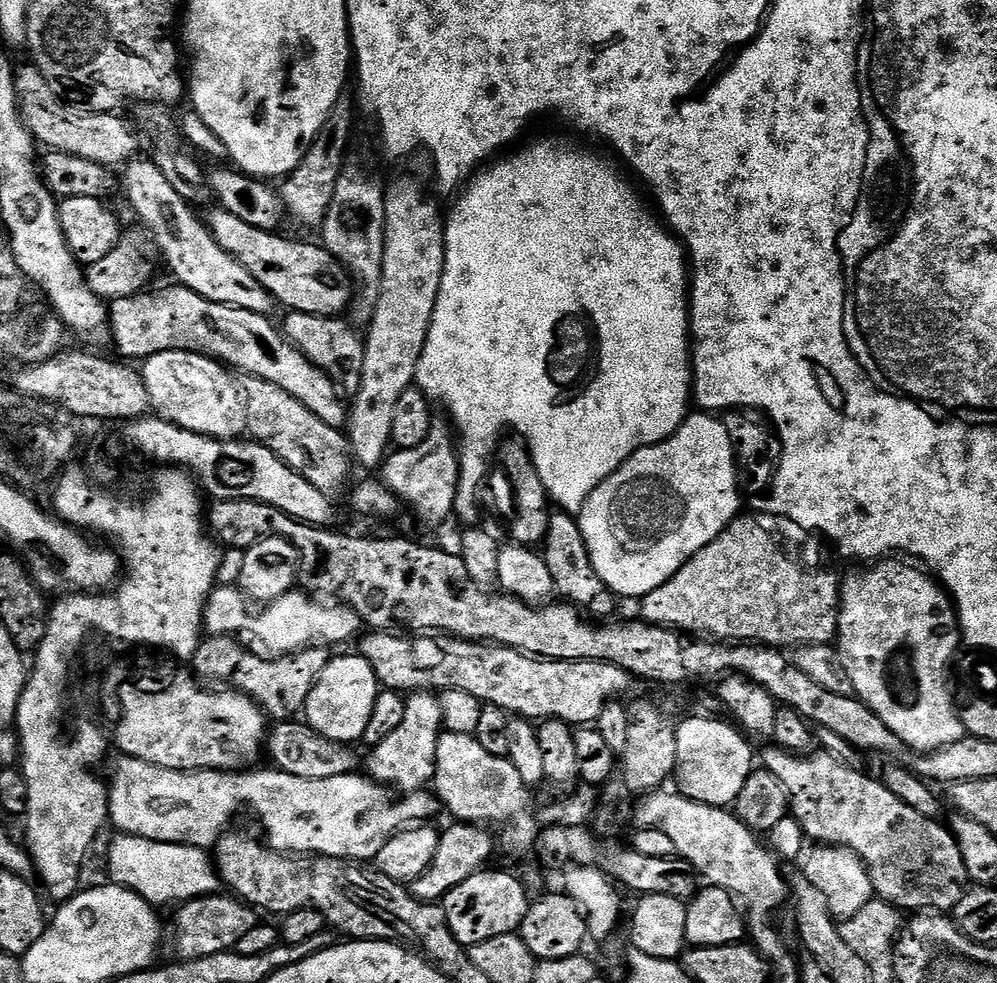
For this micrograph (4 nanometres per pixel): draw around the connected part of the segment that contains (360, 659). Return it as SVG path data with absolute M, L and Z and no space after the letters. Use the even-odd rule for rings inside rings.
M333 655L318 682L314 682L314 690L310 690L310 698L304 704L303 719L318 734L339 744L355 745L364 739L366 722L370 722L370 713L374 711L377 691L376 675L364 656Z

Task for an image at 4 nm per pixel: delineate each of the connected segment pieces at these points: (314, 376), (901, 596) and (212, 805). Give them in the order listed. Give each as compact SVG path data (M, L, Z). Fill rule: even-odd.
M171 286L161 292L145 290L134 296L118 298L110 304L110 340L116 343L116 348L121 352L123 359L128 362L143 362L149 356L159 352L199 352L205 356L211 356L213 360L219 360L229 369L235 370L244 376L262 378L266 382L274 382L274 386L282 386L286 394L298 398L302 406L309 408L322 422L326 422L331 428L343 429L346 424L346 404L341 393L324 371L311 364L305 356L294 347L291 340L284 335L279 327L276 328L268 321L269 317L262 312L246 310L226 306L218 302L210 302L194 290L183 286Z
M885 558L879 562L873 563L871 566L865 567L868 568L865 572L856 572L853 576L844 576L841 586L840 586L840 630L838 633L838 651L840 657L842 658L842 666L846 666L846 674L850 674L850 682L854 682L854 690L856 691L856 696L859 699L863 700L865 704L870 706L870 710L874 710L874 714L878 714L878 718L882 718L882 722L886 726L890 726L890 730L894 730L894 734L898 734L898 738L902 738L902 742L906 747L912 749L913 752L919 754L922 752L933 752L934 750L938 750L939 748L945 748L946 746L950 746L954 742L958 742L964 737L965 730L964 724L960 720L960 715L956 713L956 705L954 703L953 693L950 691L950 684L948 688L948 663L952 660L952 655L956 652L956 647L961 647L962 637L960 635L960 622L956 614L956 606L952 602L952 597L948 595L947 591L923 567L917 566L912 562L905 562L900 558Z
M121 755L119 759L108 789L108 819L111 827L116 827L115 831L125 836L141 836L163 844L188 844L192 848L211 849L231 825L228 823L231 822L232 815L249 804L268 835L268 847L276 852L372 862L375 861L378 850L386 846L393 834L409 827L413 822L431 821L431 816L438 809L437 797L431 791L409 792L403 798L397 798L385 785L377 784L367 774L315 780L294 778L294 774L286 774L272 766L235 772L217 770L215 767L201 768L198 772L179 772L136 760L132 756Z

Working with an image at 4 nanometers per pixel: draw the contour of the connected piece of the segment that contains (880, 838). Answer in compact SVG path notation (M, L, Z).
M771 746L764 753L759 753L758 760L762 763L763 771L774 774L774 778L778 778L780 785L786 790L788 795L788 806L790 809L791 819L796 820L804 831L805 837L809 841L815 842L820 846L835 846L838 848L848 848L851 852L863 860L864 867L868 869L870 878L872 879L873 893L879 899L885 900L887 904L893 904L896 908L903 910L908 914L924 914L931 910L936 914L948 914L952 909L958 906L958 902L964 897L965 892L970 887L970 881L966 874L966 862L962 862L962 850L958 850L958 842L952 837L951 831L947 827L943 828L940 820L927 820L922 814L918 814L918 810L914 810L910 806L906 806L906 802L902 802L902 798L894 798L894 794L890 794L890 790L879 779L871 780L864 772L859 772L859 767L846 764L839 760L837 756L831 752L823 750L813 751L811 754L797 754L790 752L779 746Z

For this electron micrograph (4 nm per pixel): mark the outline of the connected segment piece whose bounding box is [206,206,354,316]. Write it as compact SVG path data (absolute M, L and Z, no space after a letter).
M219 206L207 209L208 233L272 295L277 305L285 304L288 312L340 316L354 299L354 281L347 268L328 253L323 243L307 244L304 240L283 240L276 232L258 230L242 222L230 210Z

